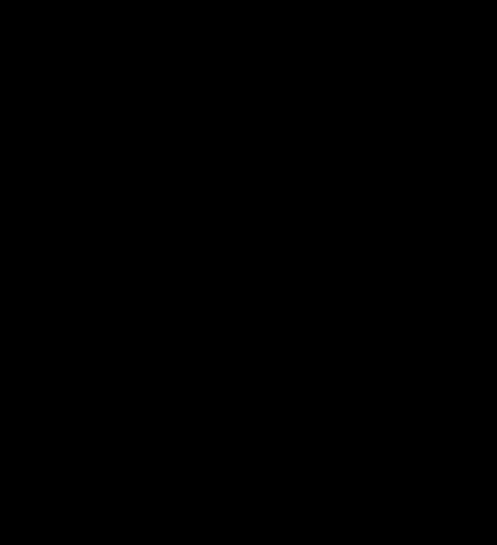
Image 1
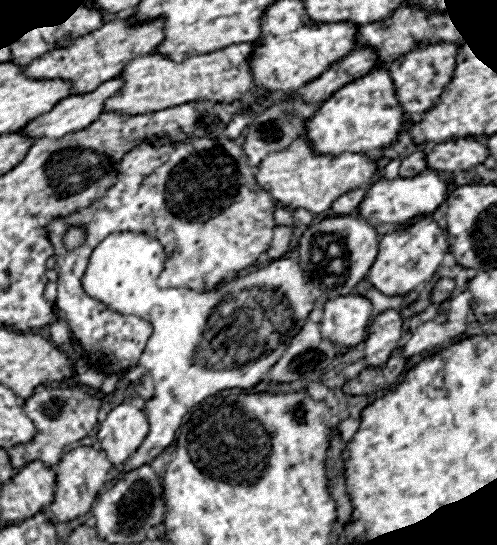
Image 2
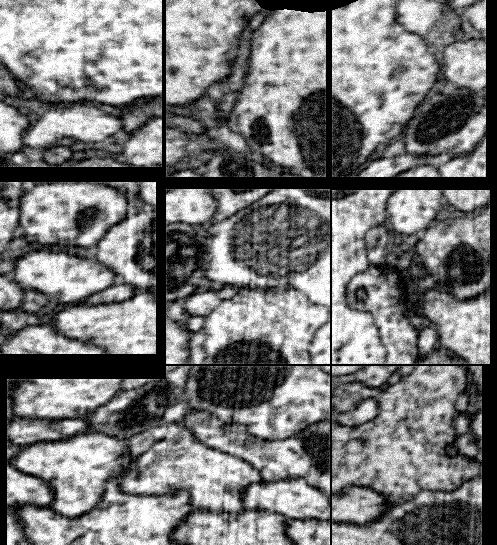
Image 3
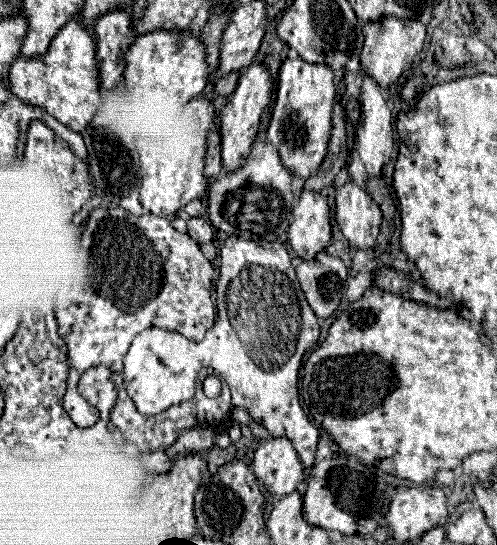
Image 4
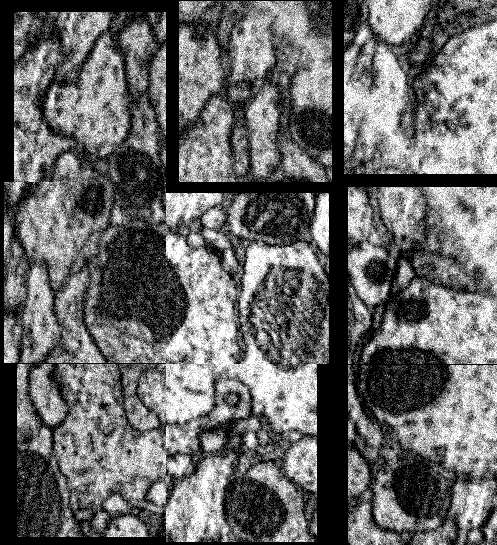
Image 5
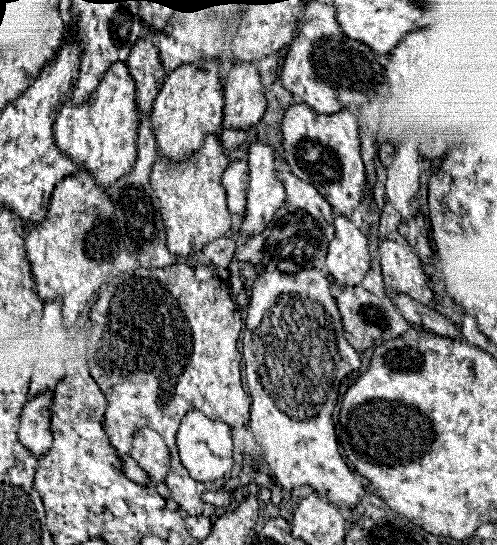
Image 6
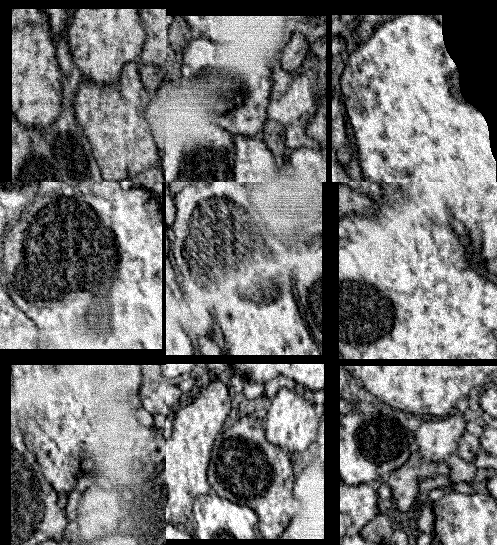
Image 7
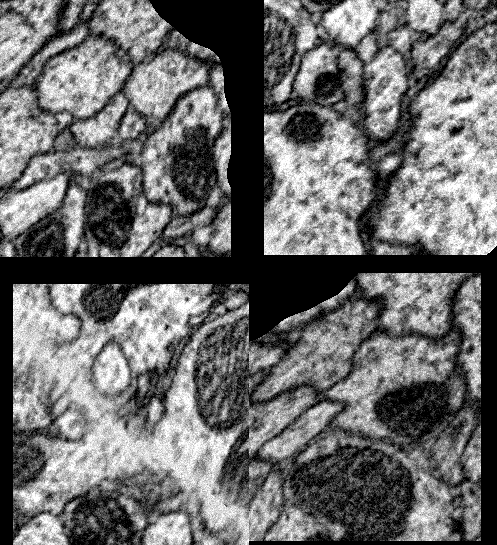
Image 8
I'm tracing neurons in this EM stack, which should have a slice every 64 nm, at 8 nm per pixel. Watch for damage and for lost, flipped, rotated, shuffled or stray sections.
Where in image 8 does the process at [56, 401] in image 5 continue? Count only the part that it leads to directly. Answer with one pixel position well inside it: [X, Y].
[249, 483]

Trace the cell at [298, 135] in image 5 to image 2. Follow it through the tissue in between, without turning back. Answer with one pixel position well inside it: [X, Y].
[404, 261]

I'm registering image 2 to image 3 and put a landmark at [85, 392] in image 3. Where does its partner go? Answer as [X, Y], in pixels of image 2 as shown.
[345, 118]

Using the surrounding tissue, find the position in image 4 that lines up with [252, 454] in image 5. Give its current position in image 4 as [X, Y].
[223, 452]

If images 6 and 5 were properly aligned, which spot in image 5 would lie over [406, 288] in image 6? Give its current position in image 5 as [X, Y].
[407, 234]

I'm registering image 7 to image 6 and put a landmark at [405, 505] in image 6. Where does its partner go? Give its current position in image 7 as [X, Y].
[386, 392]

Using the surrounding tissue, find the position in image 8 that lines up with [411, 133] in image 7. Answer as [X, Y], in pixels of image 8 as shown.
[481, 110]

